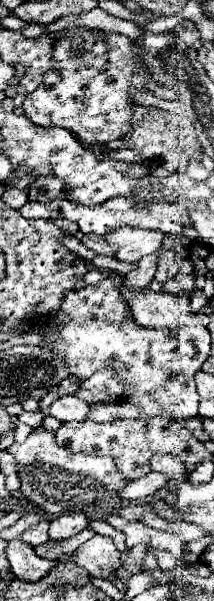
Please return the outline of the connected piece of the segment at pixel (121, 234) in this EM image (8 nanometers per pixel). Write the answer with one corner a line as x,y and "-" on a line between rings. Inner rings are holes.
124,228
116,230
116,234
106,234
105,238
118,246
116,258
120,258
122,262
138,262
142,256
154,254
162,248
164,234
160,234
158,230

